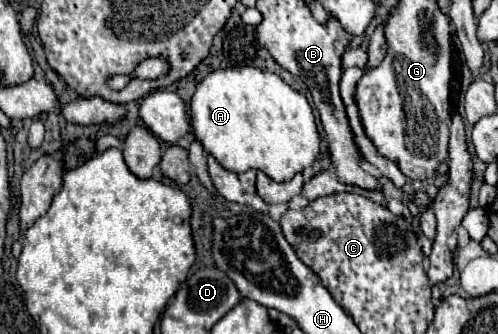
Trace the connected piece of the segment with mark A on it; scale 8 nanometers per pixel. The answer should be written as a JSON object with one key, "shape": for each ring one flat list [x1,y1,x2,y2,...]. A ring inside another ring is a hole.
{"shape":[[251,66,245,68,227,68,211,72,195,90,191,98,191,120,193,134,211,152,217,162,231,172,245,172,249,168,265,172,275,182,287,182,295,174,313,166,319,158,321,138,317,132,317,122,313,116,313,108,307,98,295,92,289,84,285,84,277,74,257,70]]}

